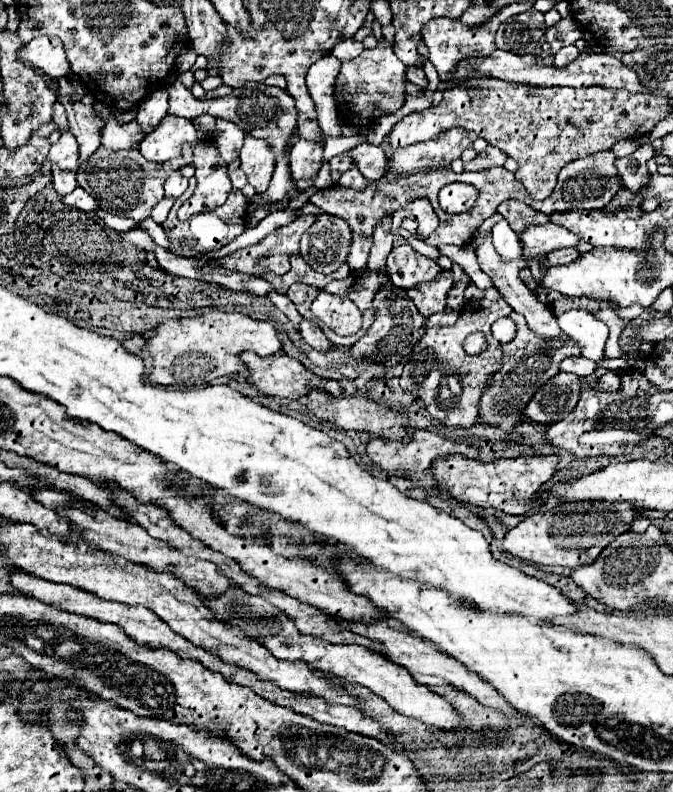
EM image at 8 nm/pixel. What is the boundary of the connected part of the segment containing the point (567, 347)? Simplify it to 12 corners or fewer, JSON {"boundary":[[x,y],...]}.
{"boundary":[[513,311],[515,339],[479,401],[485,425],[511,433],[565,357],[571,339],[543,339]]}

